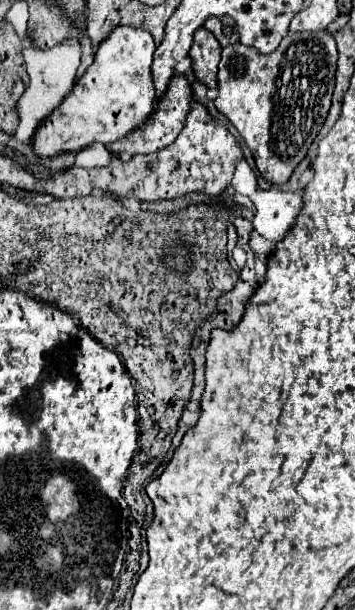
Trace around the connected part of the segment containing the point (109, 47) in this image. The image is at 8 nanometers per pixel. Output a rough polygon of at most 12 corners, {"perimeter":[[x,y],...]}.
{"perimeter":[[118,26],[36,128],[36,158],[110,144],[152,112],[146,30]]}

